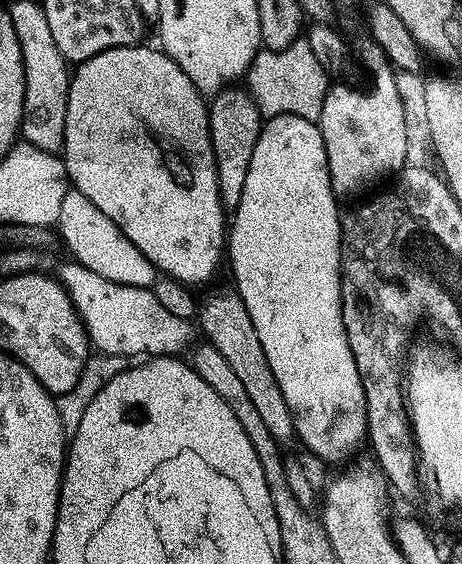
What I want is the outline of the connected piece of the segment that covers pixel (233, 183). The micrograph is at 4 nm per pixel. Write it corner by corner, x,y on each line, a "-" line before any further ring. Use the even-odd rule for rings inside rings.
227,86
209,101
210,141
216,162
216,178
226,210
237,208
244,194
244,178
248,178
248,166
252,162
252,150
256,150
256,138
260,138
264,117
258,103
250,97
245,87

